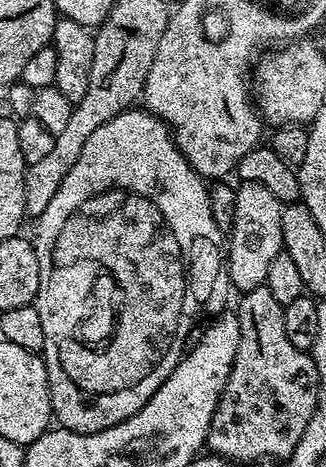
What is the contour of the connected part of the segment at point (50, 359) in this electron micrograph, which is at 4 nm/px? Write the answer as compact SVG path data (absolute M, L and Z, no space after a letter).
M129 110L110 118L94 134L90 134L90 142L82 146L82 154L78 154L78 162L74 162L74 170L62 178L62 186L58 186L58 194L50 201L50 206L35 221L36 236L34 245L37 252L38 267L41 271L41 282L34 306L38 314L42 314L42 330L46 333L44 343L44 365L50 386L50 402L55 423L67 432L94 434L106 430L110 426L118 426L126 422L166 382L168 375L176 369L180 357L185 355L188 335L192 327L205 312L208 318L215 317L225 311L230 293L228 269L226 267L225 233L218 230L218 222L214 222L214 214L210 210L210 188L205 177L200 176L188 159L180 153L180 145L176 143L173 133L164 121L153 116L147 110Z

